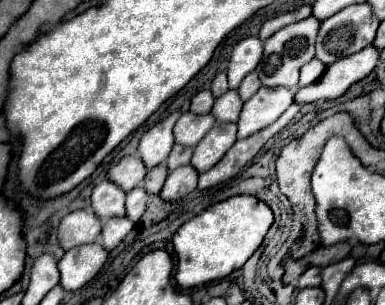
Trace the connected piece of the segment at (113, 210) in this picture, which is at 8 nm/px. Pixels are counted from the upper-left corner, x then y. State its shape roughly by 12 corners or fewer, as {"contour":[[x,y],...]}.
{"contour":[[111,180],[95,186],[91,200],[99,218],[125,214],[125,192]]}

